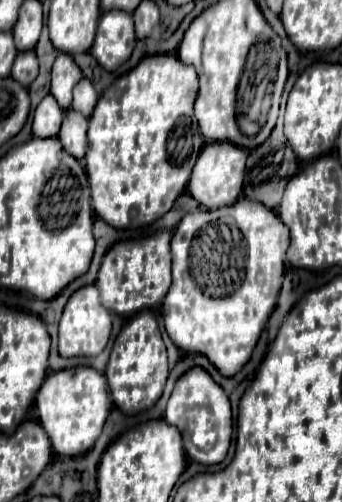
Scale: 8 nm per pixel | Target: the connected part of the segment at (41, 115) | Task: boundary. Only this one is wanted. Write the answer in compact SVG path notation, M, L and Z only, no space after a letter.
M47 95L39 103L39 107L35 111L35 117L33 117L33 137L39 137L39 139L57 137L61 121L63 121L63 111L55 103L55 99L51 95Z

